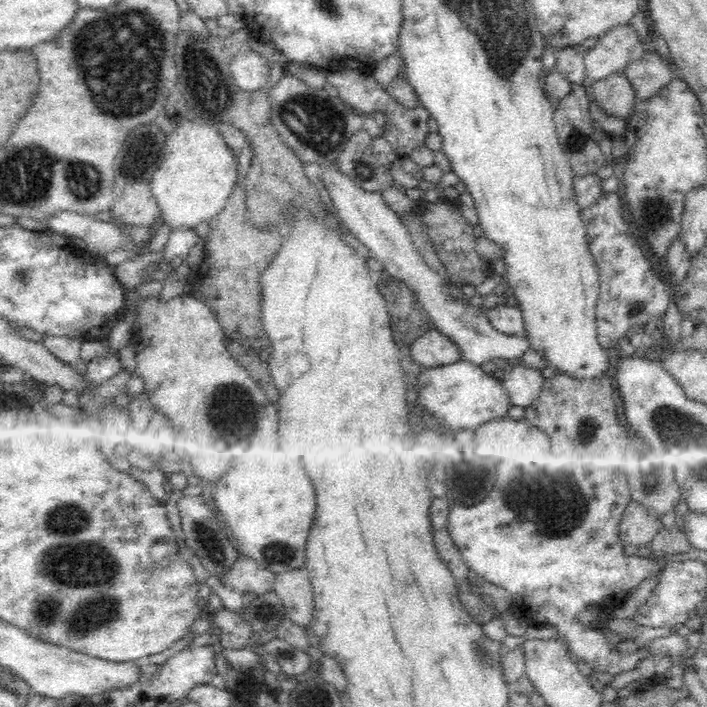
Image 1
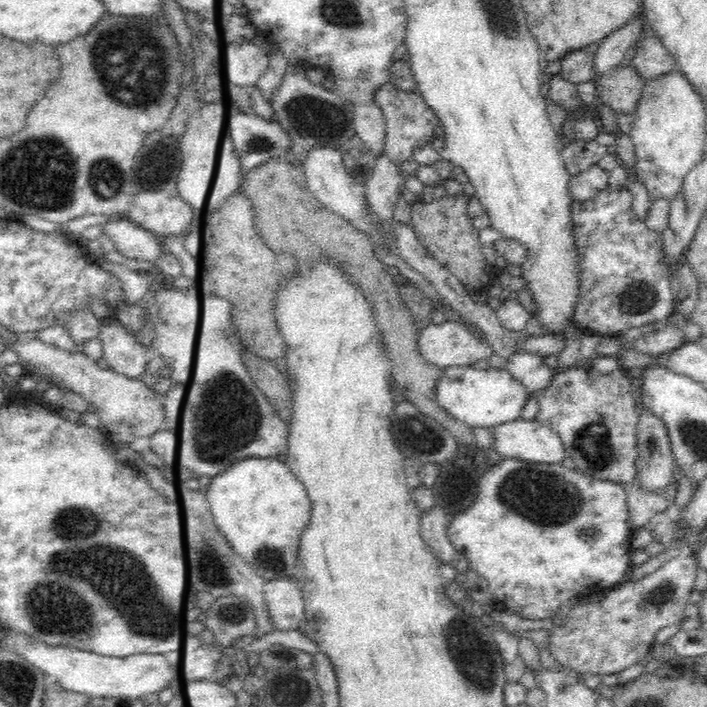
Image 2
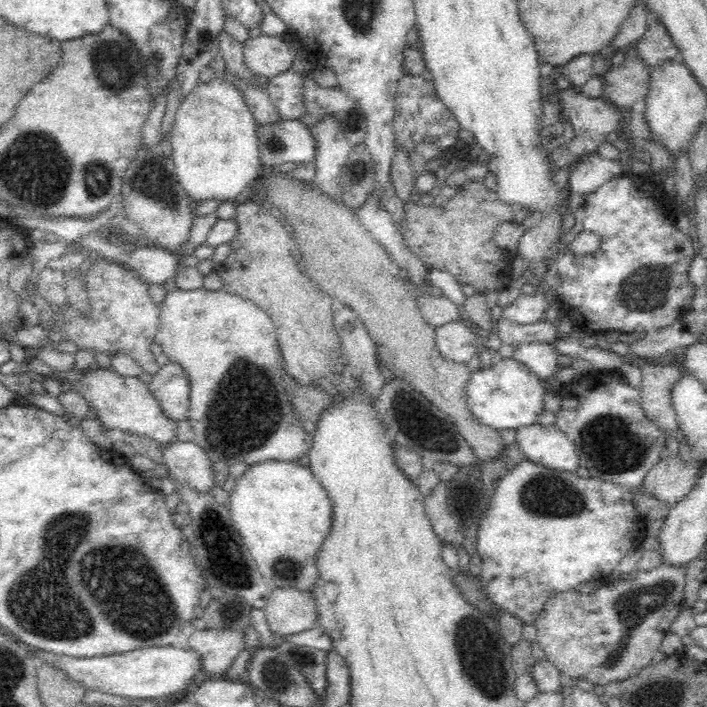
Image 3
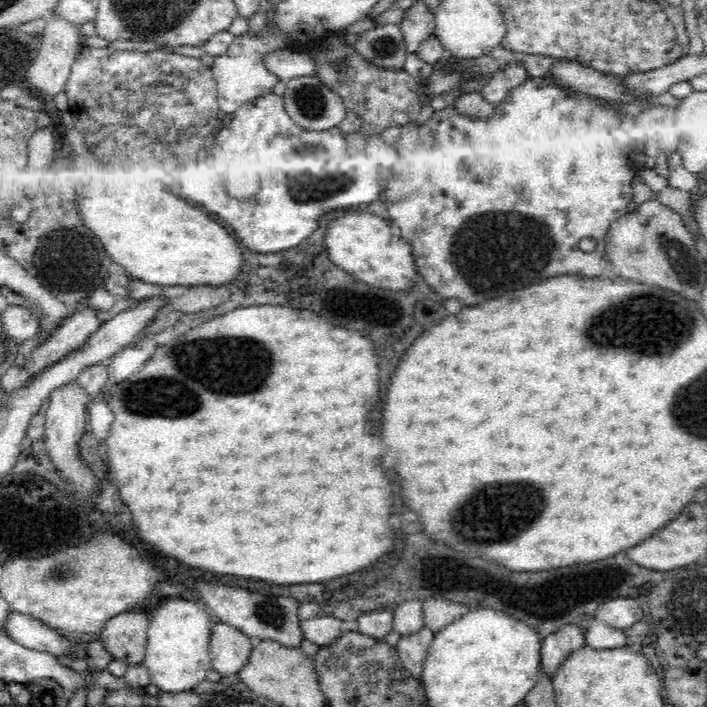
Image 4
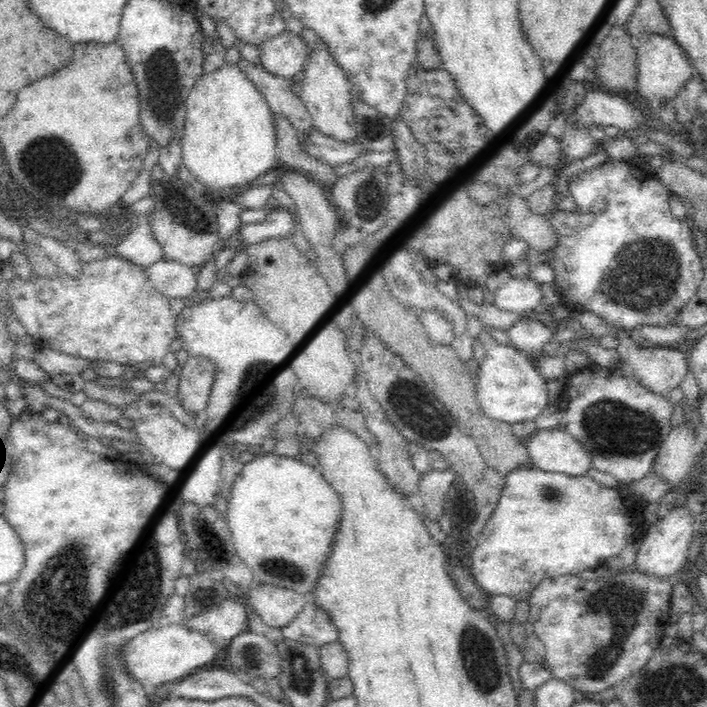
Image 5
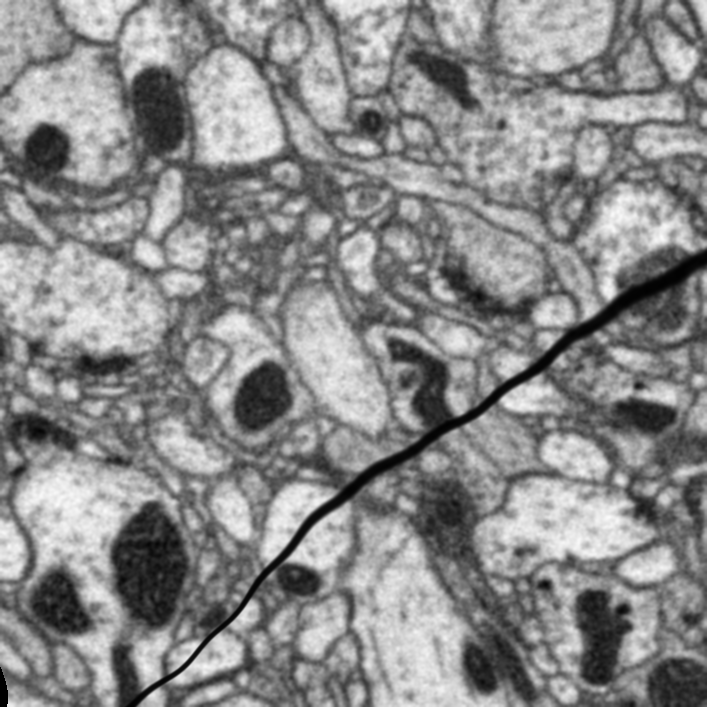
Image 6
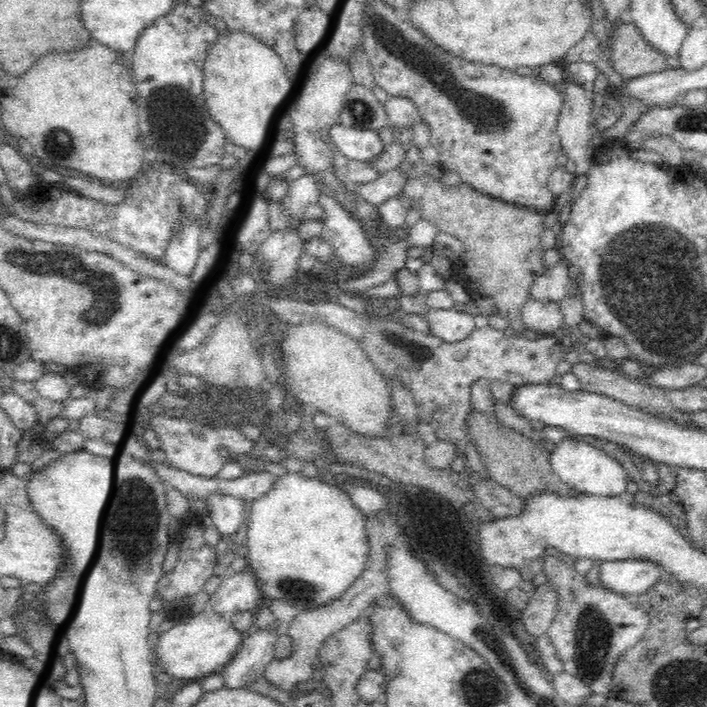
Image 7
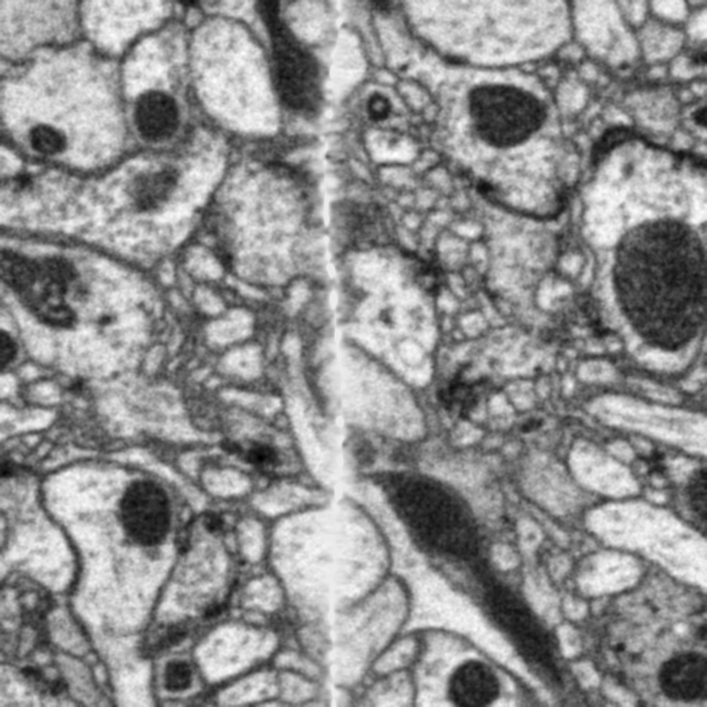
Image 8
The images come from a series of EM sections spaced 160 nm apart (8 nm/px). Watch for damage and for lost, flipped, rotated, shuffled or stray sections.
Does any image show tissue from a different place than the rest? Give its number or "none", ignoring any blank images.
4

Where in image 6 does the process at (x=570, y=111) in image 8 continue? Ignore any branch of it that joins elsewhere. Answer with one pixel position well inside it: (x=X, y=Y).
(x=593, y=152)

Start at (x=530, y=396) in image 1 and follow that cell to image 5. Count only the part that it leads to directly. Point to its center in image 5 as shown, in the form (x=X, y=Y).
(x=529, y=336)

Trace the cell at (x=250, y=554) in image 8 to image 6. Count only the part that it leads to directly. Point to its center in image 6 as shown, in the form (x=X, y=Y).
(x=229, y=507)

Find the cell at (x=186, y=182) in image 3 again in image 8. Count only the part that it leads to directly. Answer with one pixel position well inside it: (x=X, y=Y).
(x=231, y=72)

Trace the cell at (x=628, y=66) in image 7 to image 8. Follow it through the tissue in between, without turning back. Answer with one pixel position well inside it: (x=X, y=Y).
(x=661, y=42)

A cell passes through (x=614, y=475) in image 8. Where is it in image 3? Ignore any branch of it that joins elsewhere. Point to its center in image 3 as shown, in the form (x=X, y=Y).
(x=546, y=446)

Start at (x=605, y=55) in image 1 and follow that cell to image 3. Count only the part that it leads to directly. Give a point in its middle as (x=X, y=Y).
(x=636, y=25)

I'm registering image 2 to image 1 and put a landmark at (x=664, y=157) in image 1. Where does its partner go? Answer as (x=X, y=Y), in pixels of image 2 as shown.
(x=666, y=157)

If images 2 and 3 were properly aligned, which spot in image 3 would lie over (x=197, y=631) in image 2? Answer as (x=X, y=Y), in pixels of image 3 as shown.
(x=209, y=631)

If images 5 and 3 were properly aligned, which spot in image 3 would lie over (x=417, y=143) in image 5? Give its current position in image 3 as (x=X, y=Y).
(x=401, y=130)

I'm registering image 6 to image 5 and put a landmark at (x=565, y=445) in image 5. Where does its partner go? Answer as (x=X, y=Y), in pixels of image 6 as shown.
(x=566, y=442)

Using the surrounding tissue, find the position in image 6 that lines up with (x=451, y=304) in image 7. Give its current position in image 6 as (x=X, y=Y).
(x=467, y=316)

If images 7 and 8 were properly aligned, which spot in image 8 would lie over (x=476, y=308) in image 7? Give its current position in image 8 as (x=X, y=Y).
(x=485, y=305)

